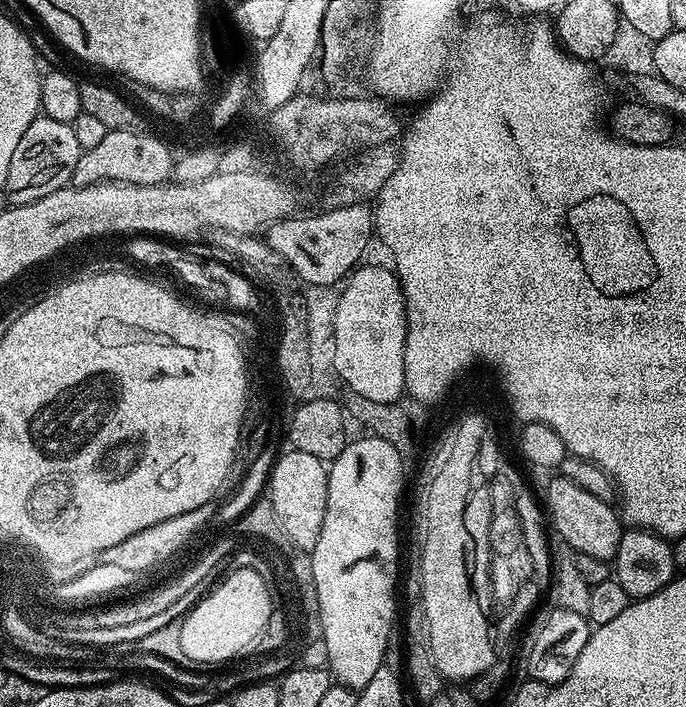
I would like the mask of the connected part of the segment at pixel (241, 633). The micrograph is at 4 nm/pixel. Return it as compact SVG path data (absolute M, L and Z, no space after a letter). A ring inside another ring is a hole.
M252 569L228 572L220 585L208 592L210 599L195 608L190 618L181 620L181 642L185 656L193 665L220 664L253 647L271 614L271 596L266 582Z

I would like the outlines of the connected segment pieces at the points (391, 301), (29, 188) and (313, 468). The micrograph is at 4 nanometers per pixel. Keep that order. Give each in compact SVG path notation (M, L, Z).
M367 264L357 267L343 281L342 288L348 291L348 296L337 302L336 313L332 316L332 360L336 363L336 372L344 379L348 392L362 394L362 398L370 398L370 402L392 404L395 400L401 399L406 392L404 347L408 308L404 305L404 291L400 289L400 280L396 277L395 271L391 267L379 268L376 264Z
M43 114L37 116L30 126L26 126L26 134L22 134L10 158L10 170L3 185L9 201L13 205L29 204L65 187L72 179L74 166L78 166L81 151L71 124L54 122L54 118Z
M288 450L285 456L275 457L267 482L272 485L274 510L280 512L282 526L288 528L292 547L311 553L318 542L318 534L322 534L322 522L326 518L328 468L325 461L314 458L314 454Z

